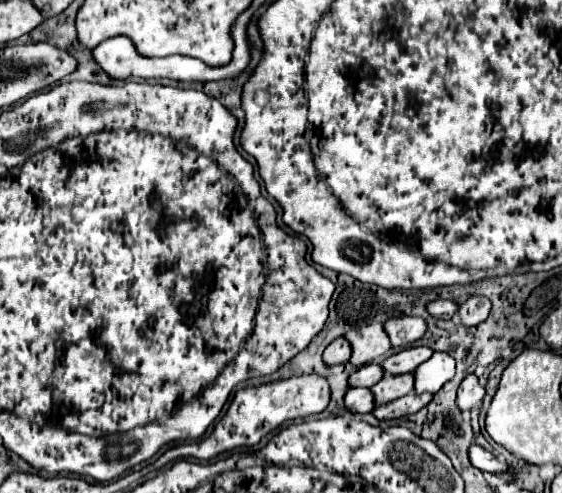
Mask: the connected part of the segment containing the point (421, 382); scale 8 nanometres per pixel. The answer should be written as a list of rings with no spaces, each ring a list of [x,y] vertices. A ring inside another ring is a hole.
[[[435,352],[415,370],[415,392],[435,394],[455,374],[455,360],[445,352]]]

